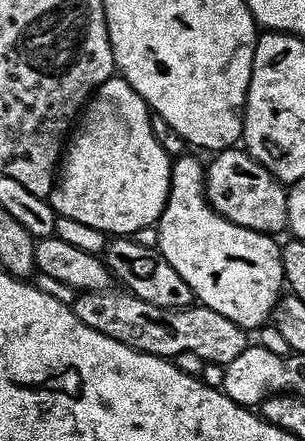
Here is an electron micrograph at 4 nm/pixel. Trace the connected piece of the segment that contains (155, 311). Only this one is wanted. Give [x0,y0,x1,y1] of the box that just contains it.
[70,289,249,367]

